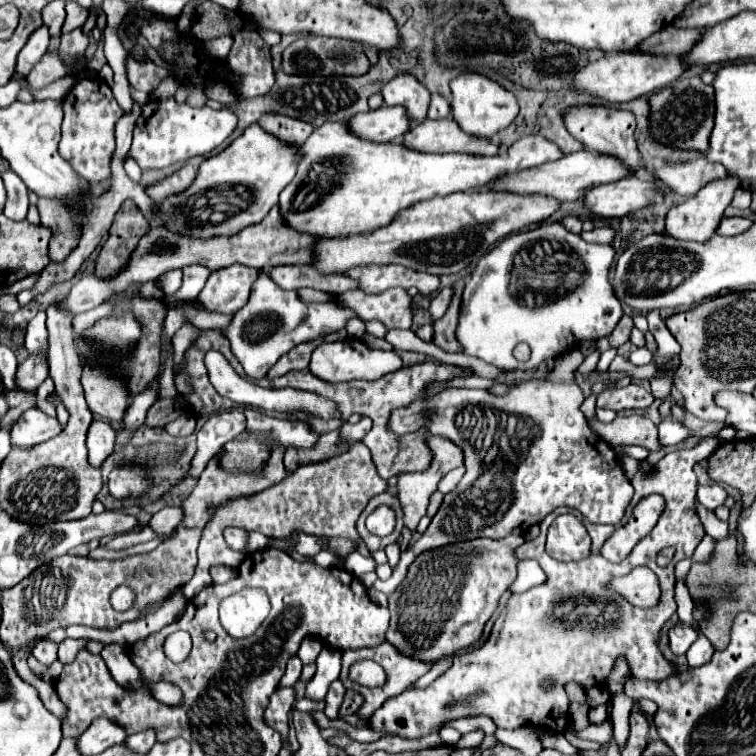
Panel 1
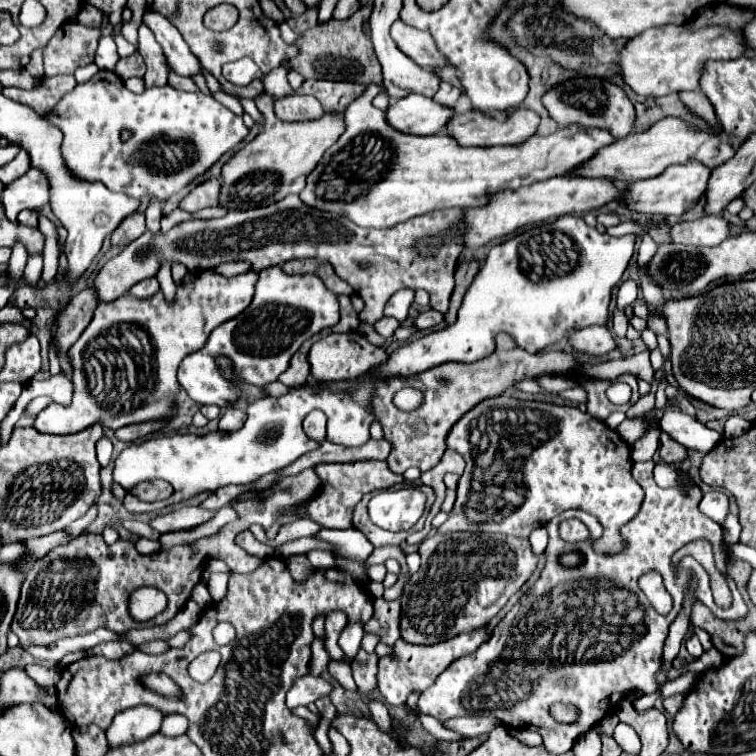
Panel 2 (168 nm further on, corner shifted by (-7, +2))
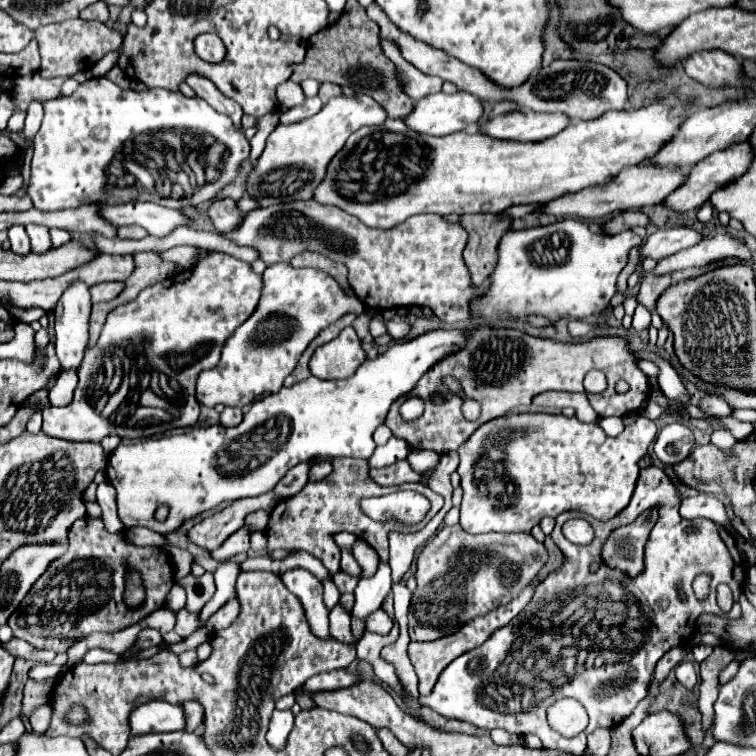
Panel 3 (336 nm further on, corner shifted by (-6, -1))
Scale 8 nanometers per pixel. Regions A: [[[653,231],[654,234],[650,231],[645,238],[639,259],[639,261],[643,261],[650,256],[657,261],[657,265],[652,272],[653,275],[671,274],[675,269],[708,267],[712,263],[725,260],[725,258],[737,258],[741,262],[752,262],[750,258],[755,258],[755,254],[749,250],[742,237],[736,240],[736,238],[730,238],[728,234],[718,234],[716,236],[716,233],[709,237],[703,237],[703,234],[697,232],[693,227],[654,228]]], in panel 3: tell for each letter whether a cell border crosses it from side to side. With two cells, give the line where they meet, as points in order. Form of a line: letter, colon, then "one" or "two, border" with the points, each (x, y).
A: two, border (703, 237), (693, 246), (656, 260)

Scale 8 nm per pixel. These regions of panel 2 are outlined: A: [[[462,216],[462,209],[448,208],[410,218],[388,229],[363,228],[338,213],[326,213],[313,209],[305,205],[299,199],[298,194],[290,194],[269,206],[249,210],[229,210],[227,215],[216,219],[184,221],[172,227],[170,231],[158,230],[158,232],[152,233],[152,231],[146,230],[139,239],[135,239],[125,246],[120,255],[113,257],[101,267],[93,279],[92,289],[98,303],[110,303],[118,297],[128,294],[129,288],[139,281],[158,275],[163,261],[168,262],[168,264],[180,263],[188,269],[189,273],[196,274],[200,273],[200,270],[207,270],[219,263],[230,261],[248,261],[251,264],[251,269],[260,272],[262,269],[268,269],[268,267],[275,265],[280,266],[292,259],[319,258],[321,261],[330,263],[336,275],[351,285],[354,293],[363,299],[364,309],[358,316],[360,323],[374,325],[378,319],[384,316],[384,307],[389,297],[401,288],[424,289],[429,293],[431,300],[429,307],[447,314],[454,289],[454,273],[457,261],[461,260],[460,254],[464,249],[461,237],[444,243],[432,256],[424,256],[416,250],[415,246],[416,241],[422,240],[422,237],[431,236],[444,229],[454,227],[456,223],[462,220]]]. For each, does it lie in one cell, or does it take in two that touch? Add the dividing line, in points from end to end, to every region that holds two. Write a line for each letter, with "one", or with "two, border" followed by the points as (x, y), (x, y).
A: one

